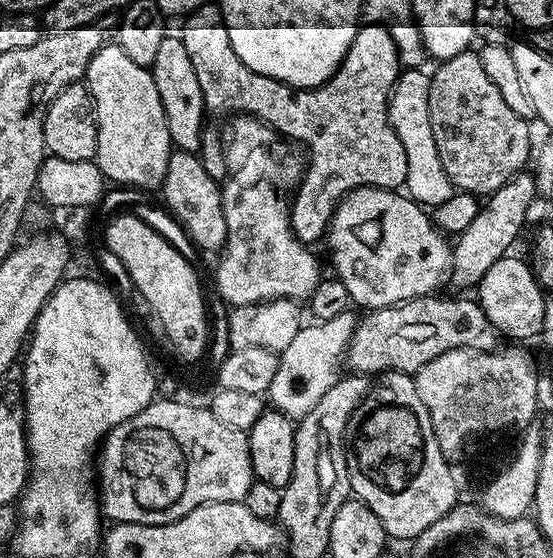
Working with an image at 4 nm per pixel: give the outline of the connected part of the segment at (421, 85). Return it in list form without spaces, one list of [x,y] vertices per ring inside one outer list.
[[[405,69],[392,88],[388,100],[388,117],[399,142],[406,151],[407,174],[404,188],[407,195],[424,208],[433,208],[446,202],[456,189],[442,167],[430,123],[429,82],[431,75],[423,69]]]

